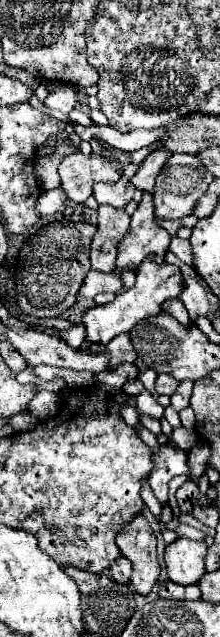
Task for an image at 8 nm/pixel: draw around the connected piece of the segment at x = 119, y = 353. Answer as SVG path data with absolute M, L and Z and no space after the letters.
M121 334L117 338L113 338L109 344L105 346L91 346L95 348L97 352L103 352L111 358L111 370L115 370L121 362L135 362L137 360L137 354L131 346L131 340L129 340L129 334Z

